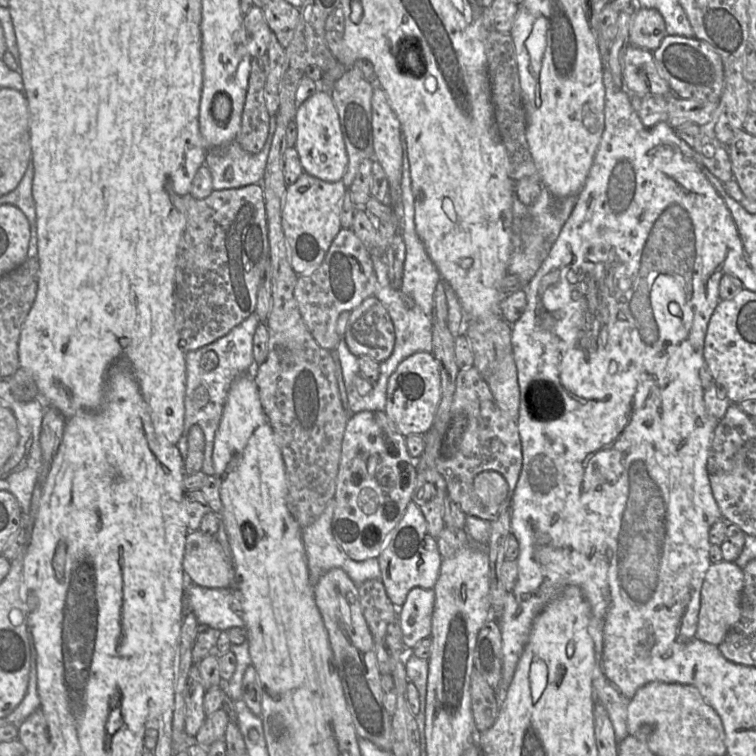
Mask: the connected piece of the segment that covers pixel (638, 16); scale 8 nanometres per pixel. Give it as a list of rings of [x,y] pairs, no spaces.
[[[636,9],[629,31],[631,45],[653,52],[666,36],[665,21],[658,10]]]

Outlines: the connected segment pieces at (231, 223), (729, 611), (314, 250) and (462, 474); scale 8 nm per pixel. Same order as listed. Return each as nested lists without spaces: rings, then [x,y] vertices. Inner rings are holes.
[[[250,184],[240,188],[213,190],[204,199],[198,200],[189,193],[183,196],[186,223],[179,246],[178,264],[175,279],[175,319],[179,331],[180,345],[185,352],[199,350],[228,334],[233,328],[254,313],[257,305],[258,288],[267,264],[270,265],[268,226],[261,184]]]
[[[724,560],[710,565],[700,592],[700,609],[697,622],[697,636],[700,640],[717,647],[723,642],[729,630],[740,619],[743,586],[743,569],[735,563]]]
[[[303,172],[296,182],[287,186],[281,209],[281,225],[287,242],[288,257],[293,270],[298,274],[310,273],[324,260],[333,240],[341,230],[341,203],[347,188],[340,181],[327,182]]]
[[[475,367],[458,372],[449,413],[437,412],[431,429],[424,437],[426,447],[432,447],[437,470],[446,481],[447,496],[466,515],[490,524],[510,510],[523,464],[521,438],[516,422],[498,406],[486,379]],[[487,470],[501,474],[508,485],[507,496],[497,507],[484,507],[473,489],[475,476]]]

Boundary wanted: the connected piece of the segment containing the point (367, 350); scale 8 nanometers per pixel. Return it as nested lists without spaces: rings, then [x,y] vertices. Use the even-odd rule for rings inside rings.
[[[369,297],[350,312],[342,339],[357,357],[365,355],[381,363],[391,356],[395,346],[394,326],[378,298]]]

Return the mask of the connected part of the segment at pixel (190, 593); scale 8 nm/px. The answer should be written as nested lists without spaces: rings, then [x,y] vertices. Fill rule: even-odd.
[[[190,578],[185,582],[186,607],[191,610],[198,623],[206,624],[219,631],[231,627],[245,627],[242,617],[230,607],[232,587],[207,588],[194,583]]]

